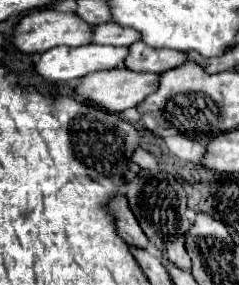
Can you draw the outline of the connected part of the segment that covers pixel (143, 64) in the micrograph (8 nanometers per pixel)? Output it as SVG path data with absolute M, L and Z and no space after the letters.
M144 41L132 43L130 47L130 59L126 59L126 67L132 71L152 71L152 73L164 73L168 69L180 67L188 61L186 53L174 51L174 49L154 49L146 45Z

